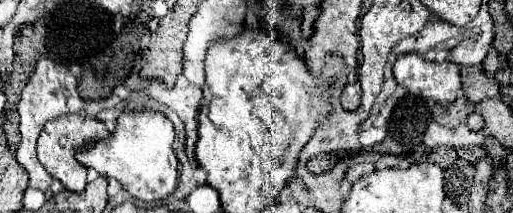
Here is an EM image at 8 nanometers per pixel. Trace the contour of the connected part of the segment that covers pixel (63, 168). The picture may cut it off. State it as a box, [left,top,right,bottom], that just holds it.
[37,115,111,193]

